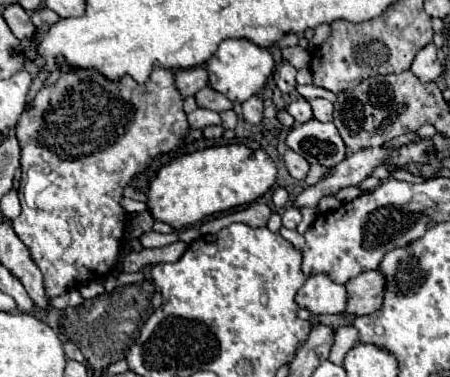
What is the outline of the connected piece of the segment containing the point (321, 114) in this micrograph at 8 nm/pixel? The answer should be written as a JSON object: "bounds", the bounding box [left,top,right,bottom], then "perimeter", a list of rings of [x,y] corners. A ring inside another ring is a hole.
{"bounds":[310,98,332,122],"perimeter":[[[316,98],[316,100],[310,100],[310,106],[314,110],[314,118],[320,120],[320,122],[330,122],[332,120],[332,102],[324,100],[324,98]]]}

